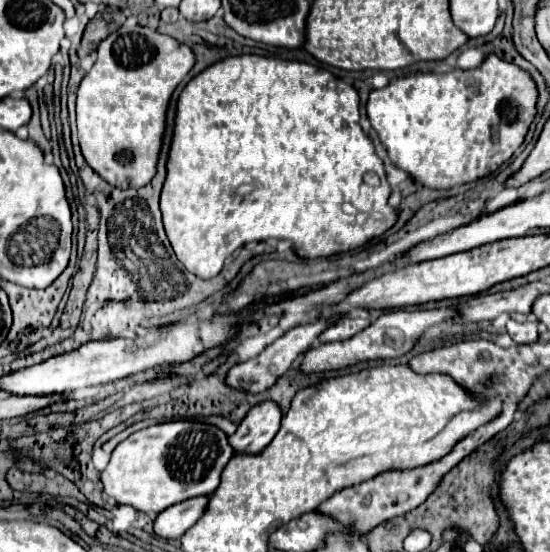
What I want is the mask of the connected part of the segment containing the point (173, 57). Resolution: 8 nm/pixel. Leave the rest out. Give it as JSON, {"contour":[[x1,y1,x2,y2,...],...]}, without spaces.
{"contour":[[123,25,119,31,111,33,107,39,101,41,97,53,99,57,95,65,83,77,77,91,77,133,79,133,81,153,87,165,111,187,139,189,145,183,149,183,149,179,153,179,155,175,169,99,175,87,183,81,183,77,193,67,195,55,191,47,175,41,169,35,161,35,159,31,141,25,135,27]]}

